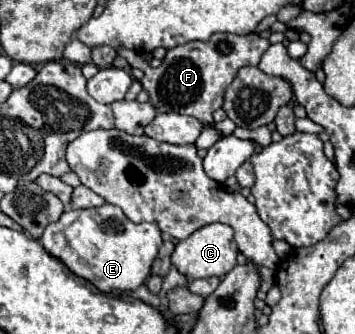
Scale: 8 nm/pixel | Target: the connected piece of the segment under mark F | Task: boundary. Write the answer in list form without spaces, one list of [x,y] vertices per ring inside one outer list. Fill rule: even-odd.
[[[214,33],[210,41],[190,41],[168,49],[158,69],[146,69],[142,77],[142,87],[148,91],[150,103],[158,111],[174,111],[182,115],[192,115],[200,123],[214,123],[212,113],[222,107],[224,91],[236,77],[238,69],[244,65],[258,65],[262,53],[268,47],[270,41],[260,37],[258,33]]]

